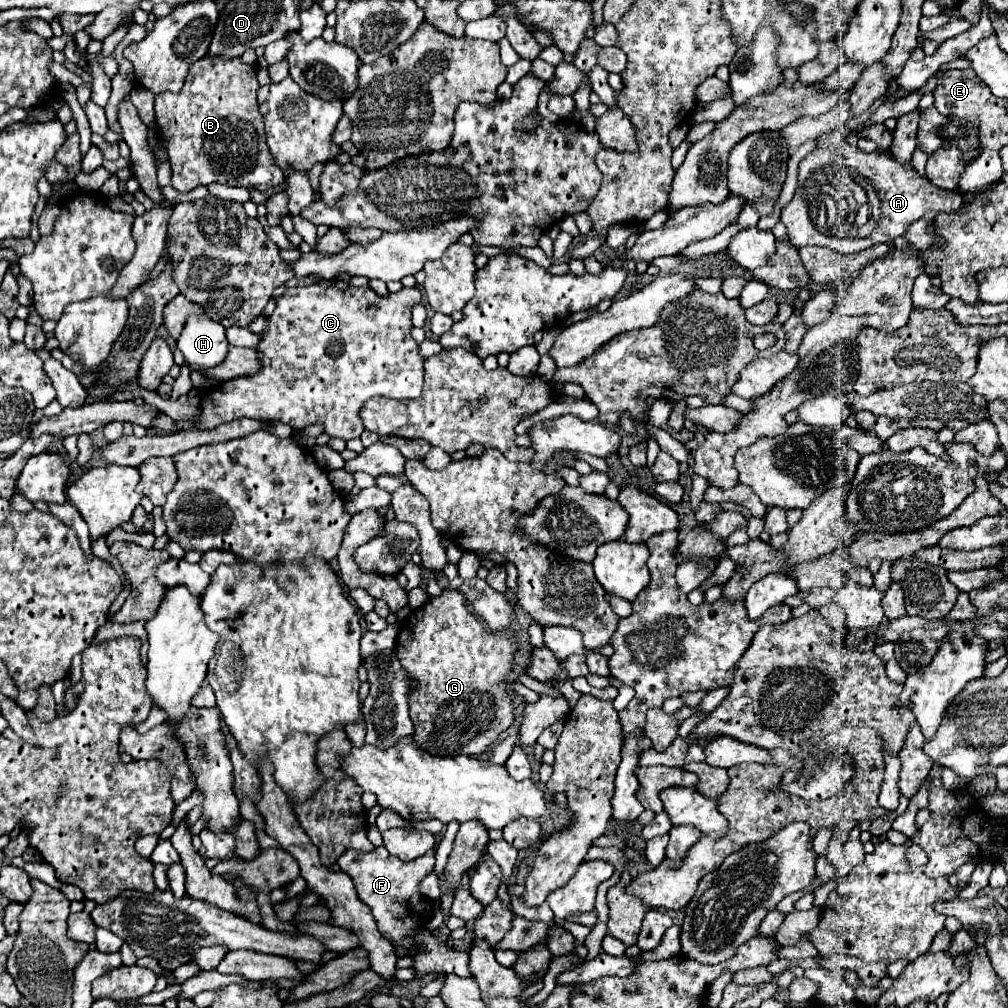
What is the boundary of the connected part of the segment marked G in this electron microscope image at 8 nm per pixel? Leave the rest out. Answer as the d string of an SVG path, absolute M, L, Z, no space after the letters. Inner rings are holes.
M459 590L429 598L399 624L397 658L417 686L409 694L415 746L433 756L479 756L487 752L513 722L513 698L505 678L519 654L513 630L493 632L467 606Z

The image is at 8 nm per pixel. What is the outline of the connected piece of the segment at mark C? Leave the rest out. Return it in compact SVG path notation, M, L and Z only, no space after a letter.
M313 284L313 286L307 286L307 288L287 288L287 292L277 298L277 308L273 310L273 314L269 316L269 326L267 330L263 332L263 340L259 342L257 346L257 352L259 352L259 358L263 360L263 368L261 372L253 374L253 376L245 376L245 378L235 378L235 380L227 380L227 382L221 382L219 386L215 386L213 390L209 390L203 400L201 400L201 406L199 406L199 416L195 420L175 420L175 426L177 430L211 430L223 422L231 422L231 420L237 420L237 418L261 418L261 420L267 420L267 422L285 422L289 424L293 430L303 430L307 426L313 426L313 424L321 424L323 432L329 434L331 438L333 436L339 436L343 440L351 440L351 438L357 438L359 434L363 434L363 422L361 422L361 406L365 404L365 400L373 398L373 396L385 396L385 398L395 398L395 400L403 400L403 398L419 398L421 396L421 388L423 388L423 358L419 356L419 350L417 350L417 342L411 338L411 308L415 304L421 302L421 290L415 286L415 288L403 288L401 292L397 294L389 294L387 298L381 298L377 296L369 286L363 286L363 288L347 288L347 290L339 290L339 288L333 288L333 286L321 286L321 284Z

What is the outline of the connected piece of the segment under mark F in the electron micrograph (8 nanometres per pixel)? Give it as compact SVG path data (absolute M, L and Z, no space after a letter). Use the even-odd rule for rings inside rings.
M385 846L375 848L373 852L367 852L367 854L347 850L337 860L337 864L341 866L341 870L351 874L361 902L365 902L369 908L375 908L375 922L385 924L387 934L395 940L397 954L399 956L407 954L407 950L401 948L401 938L407 936L415 926L425 928L427 918L431 918L431 914L433 914L433 902L419 894L419 882L433 870L435 850L431 850L429 854L417 858L413 862L403 862L397 856L391 856L385 850Z

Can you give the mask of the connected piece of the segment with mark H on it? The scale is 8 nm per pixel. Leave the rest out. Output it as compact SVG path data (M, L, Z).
M203 314L189 318L177 340L177 348L183 352L185 362L191 368L207 370L225 360L229 342L225 338L225 328Z

